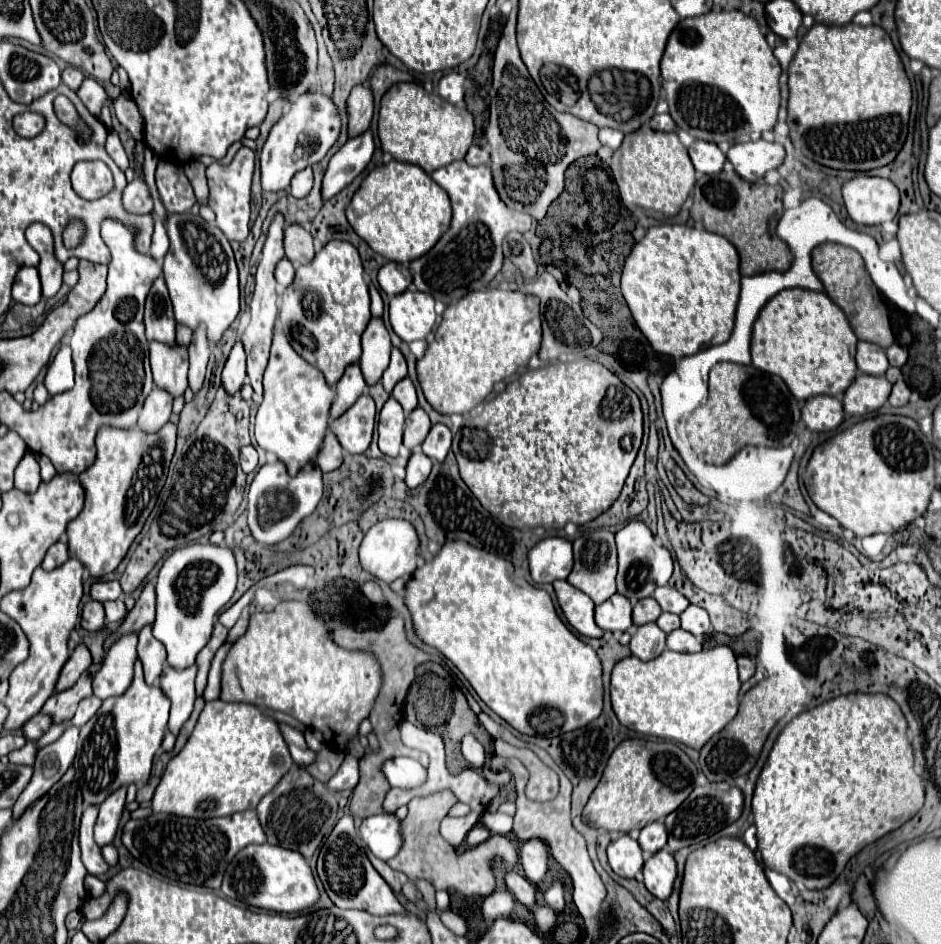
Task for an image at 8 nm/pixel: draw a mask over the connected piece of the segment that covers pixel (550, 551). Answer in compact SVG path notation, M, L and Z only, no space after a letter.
M558 536L544 538L528 552L528 562L536 584L566 580L574 564L572 542Z

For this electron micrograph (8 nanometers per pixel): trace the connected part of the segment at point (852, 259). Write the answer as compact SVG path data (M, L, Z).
M832 242L820 244L812 252L812 268L814 268L814 274L820 278L820 282L824 284L826 294L846 312L846 318L848 318L854 334L858 336L858 340L874 342L882 348L888 348L894 342L886 304L880 300L880 296L878 296L880 292L874 286L874 282L870 280L870 274L866 272L864 262L856 250L852 250L848 246L832 244Z

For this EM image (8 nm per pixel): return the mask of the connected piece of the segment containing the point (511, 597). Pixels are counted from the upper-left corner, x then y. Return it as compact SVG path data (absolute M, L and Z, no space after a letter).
M448 540L448 544L444 544L442 550L432 560L426 560L426 564L422 568L418 568L412 574L412 578L406 582L404 604L406 604L406 608L408 608L410 616L412 616L414 634L424 644L436 648L442 656L446 656L464 674L464 678L470 682L470 686L476 690L476 694L482 698L482 702L490 710L494 710L502 720L506 720L510 726L514 726L518 732L530 734L530 736L552 738L552 736L558 736L558 734L582 728L590 720L600 716L600 712L602 712L602 666L600 666L600 660L598 660L594 648L584 644L582 640L578 640L568 630L568 626L556 614L554 602L552 602L552 598L550 598L550 594L546 590L536 588L536 586L526 582L524 578L516 576L512 562L508 562L508 560L504 560L500 556L488 554L488 552L484 552L484 550L480 550L480 548L472 546L472 544L464 544L464 540Z

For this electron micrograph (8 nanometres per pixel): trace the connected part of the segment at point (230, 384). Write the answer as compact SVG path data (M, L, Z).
M236 342L222 372L222 386L228 392L228 396L234 396L244 386L244 380L246 380L246 354L242 342Z

